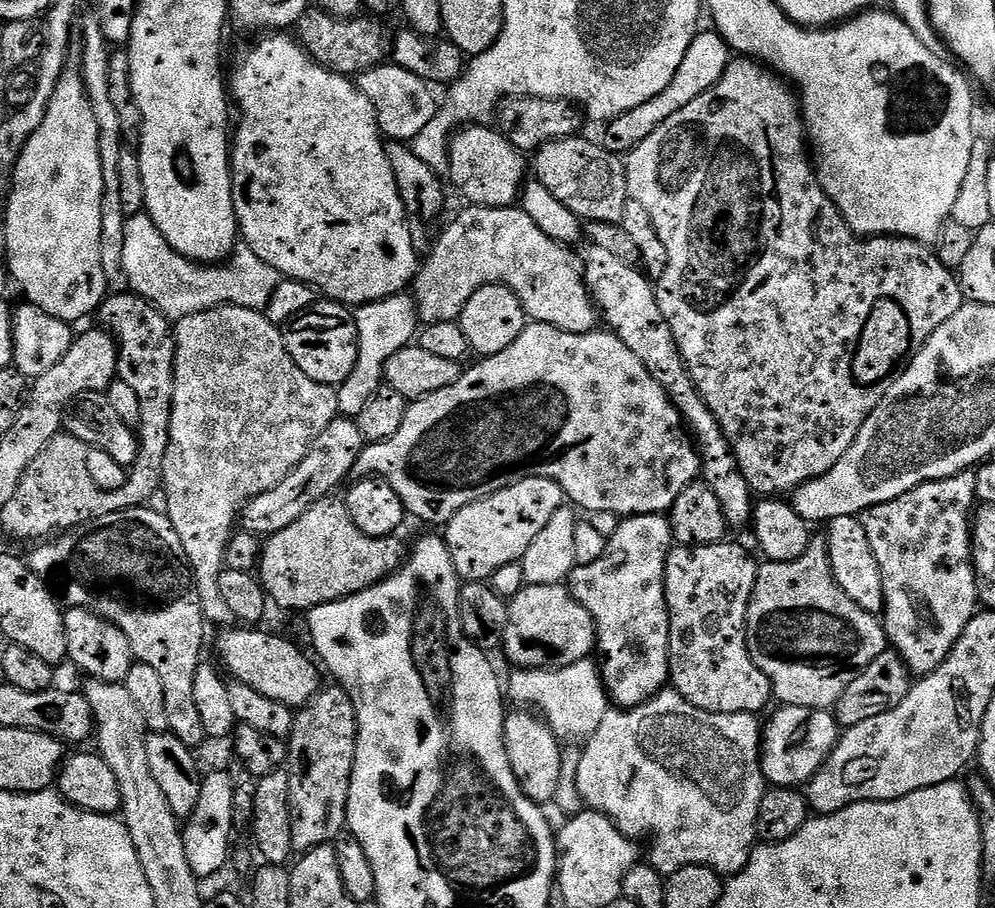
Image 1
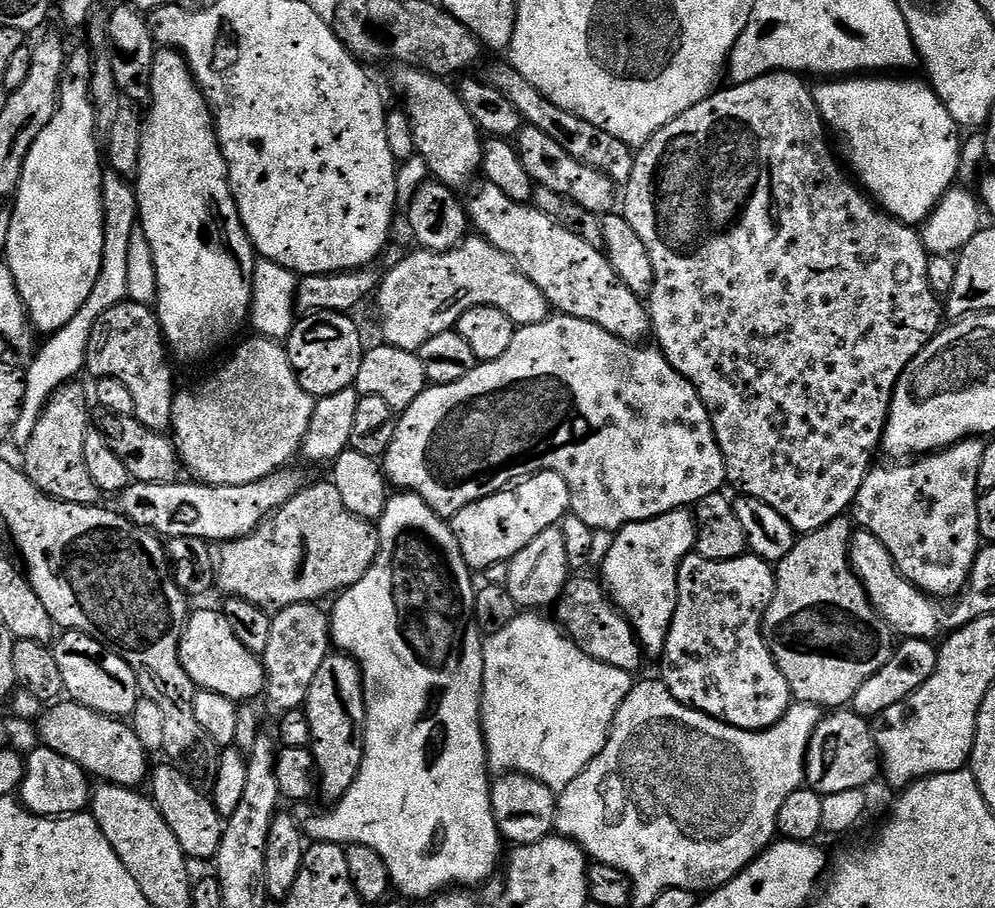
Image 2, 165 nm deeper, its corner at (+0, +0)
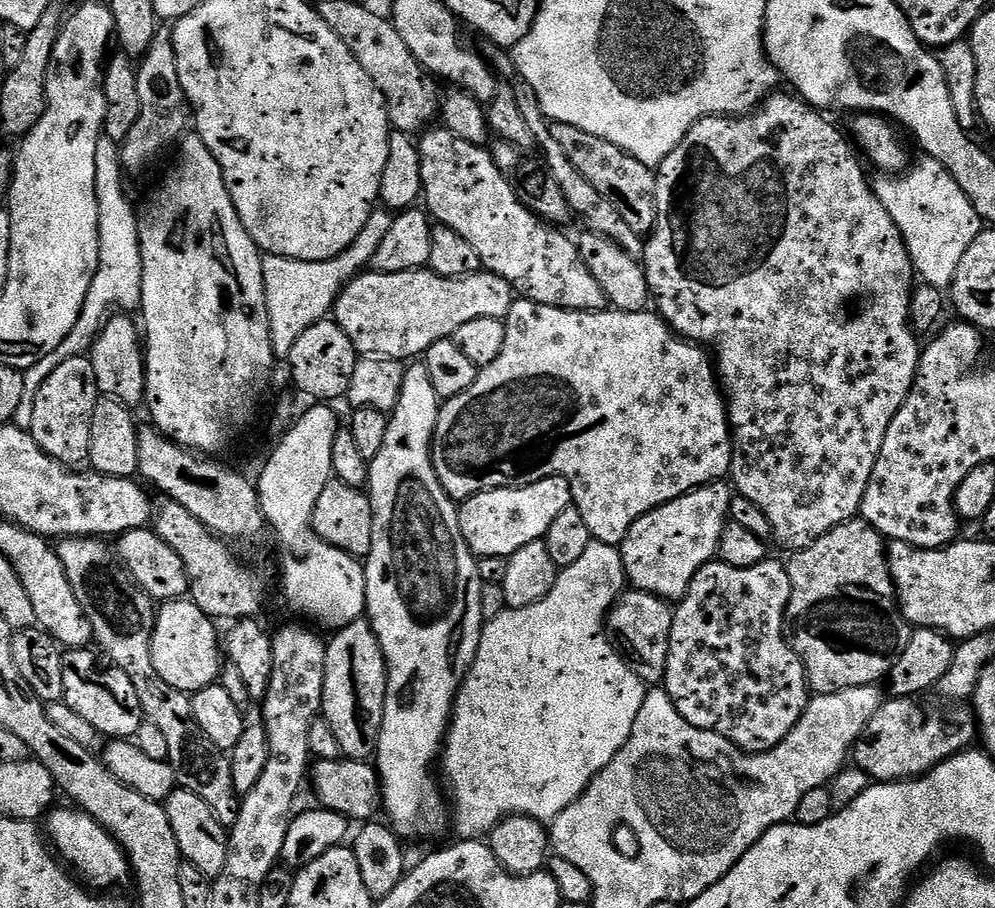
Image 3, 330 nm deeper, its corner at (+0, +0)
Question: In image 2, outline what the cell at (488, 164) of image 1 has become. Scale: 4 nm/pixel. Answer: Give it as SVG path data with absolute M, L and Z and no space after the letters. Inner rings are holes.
M407 66L397 67L395 71L392 84L408 99L406 111L414 134L416 155L424 159L429 173L441 184L461 190L481 171L484 140L480 128L474 118L470 118L457 89L453 85L451 88L447 79Z

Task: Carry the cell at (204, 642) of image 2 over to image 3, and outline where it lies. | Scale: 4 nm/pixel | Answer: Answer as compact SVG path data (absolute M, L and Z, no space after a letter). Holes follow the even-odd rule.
M191 598L169 600L159 605L156 625L152 631L154 670L166 686L195 694L217 683L222 667L222 644L216 640L216 628L211 616L206 615Z

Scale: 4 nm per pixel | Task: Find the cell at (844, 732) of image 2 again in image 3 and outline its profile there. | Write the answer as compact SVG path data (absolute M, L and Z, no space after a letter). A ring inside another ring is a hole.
M888 698L866 722L866 730L856 739L851 759L861 768L869 781L881 784L899 784L901 780L915 780L932 772L942 762L965 751L978 736L975 715L951 712L948 708L935 708L928 704L920 708L916 698Z

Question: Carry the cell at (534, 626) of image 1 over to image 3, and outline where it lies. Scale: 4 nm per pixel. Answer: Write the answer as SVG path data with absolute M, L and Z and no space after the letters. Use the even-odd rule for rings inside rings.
M625 590L612 605L606 617L606 632L610 643L621 658L645 685L660 686L664 683L666 658L670 650L670 630L674 608L669 601L649 592Z

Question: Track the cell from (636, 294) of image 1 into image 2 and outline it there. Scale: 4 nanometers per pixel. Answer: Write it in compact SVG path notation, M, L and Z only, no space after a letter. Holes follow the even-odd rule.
M484 182L481 185L466 200L471 227L502 250L502 254L509 256L520 272L542 290L549 305L559 315L594 322L594 326L602 326L602 330L622 338L627 344L639 345L649 339L652 318L648 315L647 303L636 296L634 290L620 283L618 274L614 274L614 268L601 249L562 230L558 222L546 218L546 214L531 203L514 202L493 184Z

